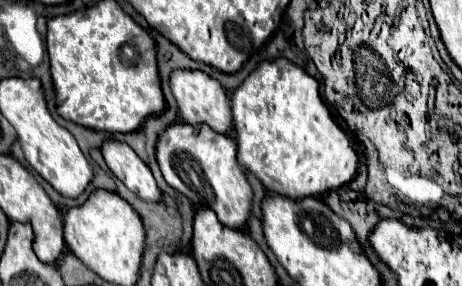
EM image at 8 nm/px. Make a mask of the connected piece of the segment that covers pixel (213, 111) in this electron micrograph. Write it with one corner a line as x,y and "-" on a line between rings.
174,70
170,76
170,88
178,102
182,120
186,124
192,124
192,126
208,124
214,132
220,132
220,134
226,134
230,130
232,106
230,106
230,98
228,98
226,90
222,88
222,84
218,80
214,80
212,76
208,76
200,70

